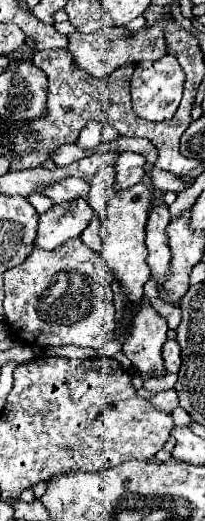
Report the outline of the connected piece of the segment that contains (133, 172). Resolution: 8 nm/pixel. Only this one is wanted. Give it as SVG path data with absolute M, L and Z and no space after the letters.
M120 153L116 159L116 185L122 189L136 185L146 175L146 159L140 153Z

